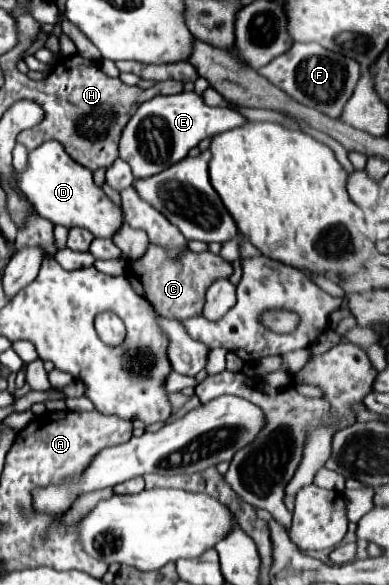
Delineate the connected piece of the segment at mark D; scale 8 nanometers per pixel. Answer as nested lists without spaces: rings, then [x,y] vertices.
[[[47,140],[35,150],[29,150],[27,168],[17,174],[17,186],[37,214],[53,224],[61,224],[65,228],[81,226],[97,238],[113,238],[119,224],[123,224],[121,208],[111,204],[101,188],[95,186],[93,172],[71,160],[57,140]]]

